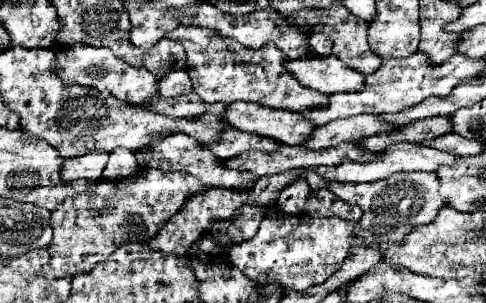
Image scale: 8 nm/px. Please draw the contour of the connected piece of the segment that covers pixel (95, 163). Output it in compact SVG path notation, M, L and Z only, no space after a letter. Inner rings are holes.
M87 153L83 157L73 157L71 161L63 161L61 165L61 181L73 183L77 179L97 181L107 165L107 153Z

